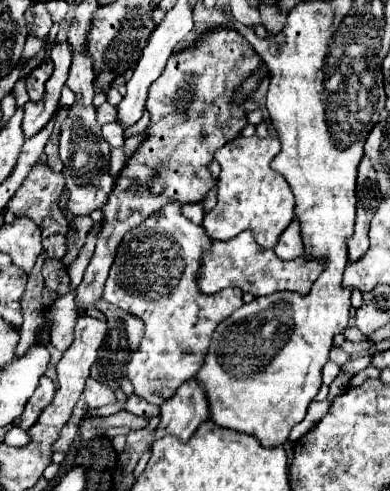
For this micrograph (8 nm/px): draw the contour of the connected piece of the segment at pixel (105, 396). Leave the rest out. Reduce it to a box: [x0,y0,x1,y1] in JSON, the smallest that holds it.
[85,379,117,407]

